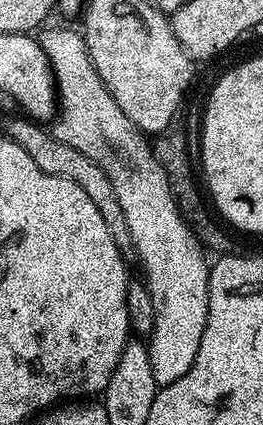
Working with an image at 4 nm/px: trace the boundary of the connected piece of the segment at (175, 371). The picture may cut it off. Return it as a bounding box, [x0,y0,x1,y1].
[38,27,210,388]

